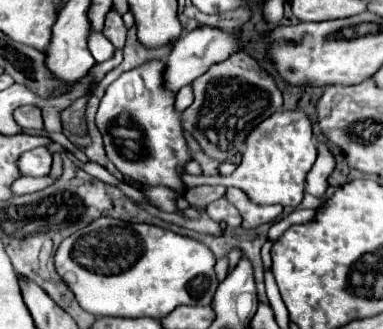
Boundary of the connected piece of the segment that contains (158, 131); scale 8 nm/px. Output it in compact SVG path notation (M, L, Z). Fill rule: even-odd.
M152 59L126 73L122 73L104 93L100 107L96 111L96 127L102 133L104 149L108 159L116 165L120 173L126 173L146 185L164 185L178 195L186 193L182 183L184 165L192 159L192 153L184 139L184 129L180 125L180 113L174 107L176 93L164 93L160 85L160 73L164 73L164 61ZM128 115L130 121L140 127L140 131L116 131L116 117Z

